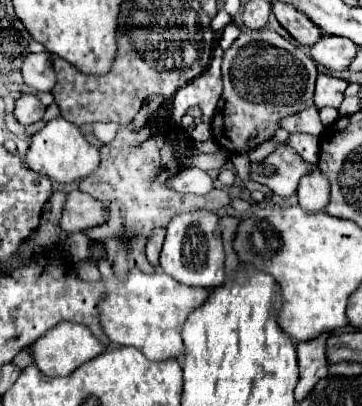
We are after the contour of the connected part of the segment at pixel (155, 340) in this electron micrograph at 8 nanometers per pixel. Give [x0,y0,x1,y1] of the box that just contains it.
[100,260,208,360]

